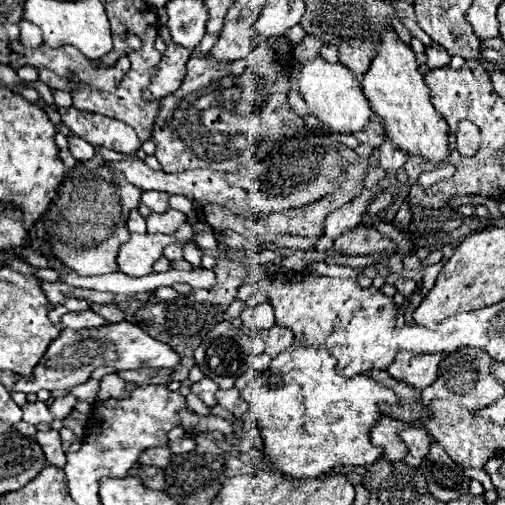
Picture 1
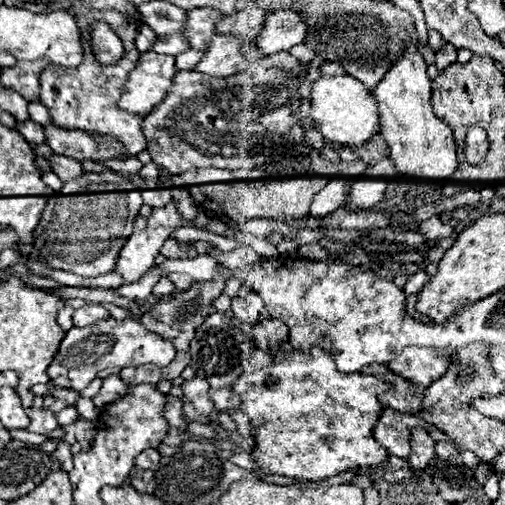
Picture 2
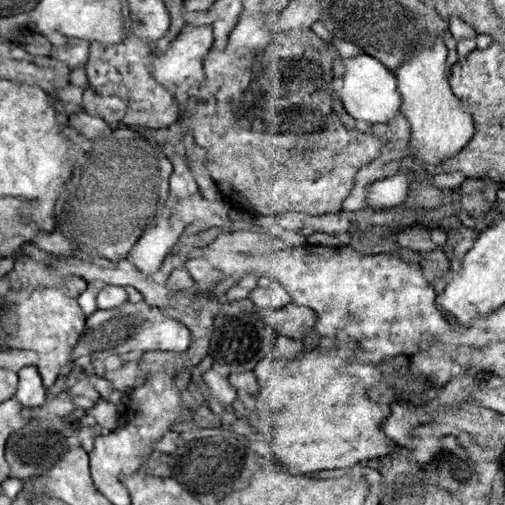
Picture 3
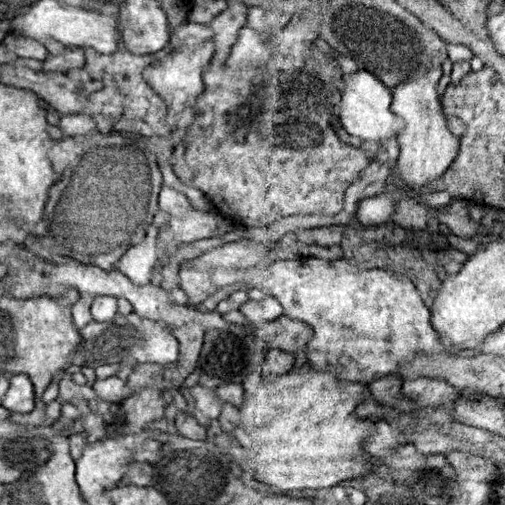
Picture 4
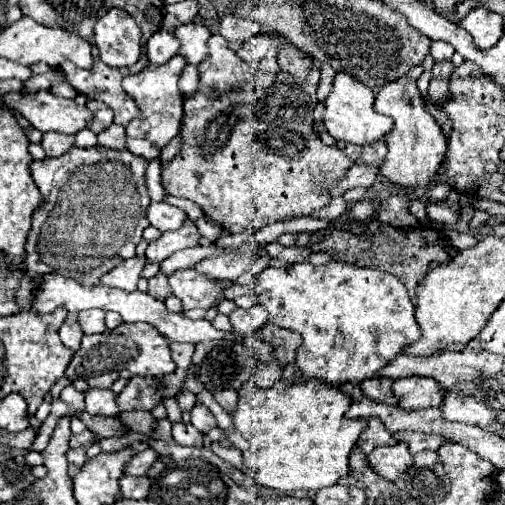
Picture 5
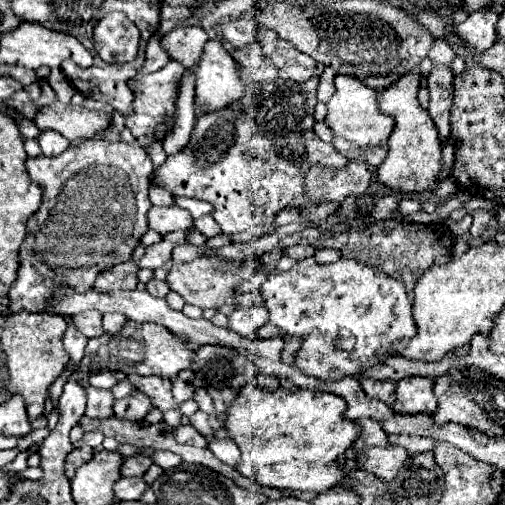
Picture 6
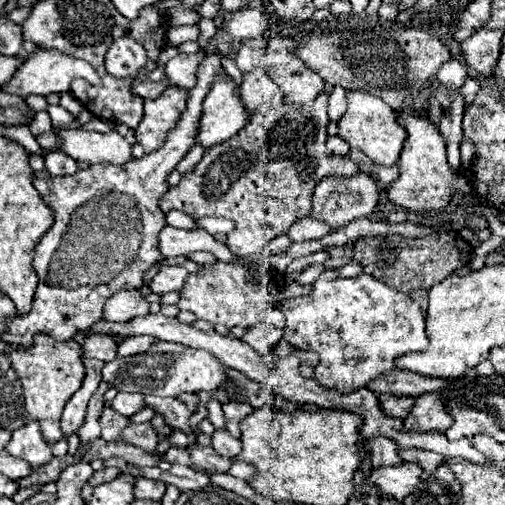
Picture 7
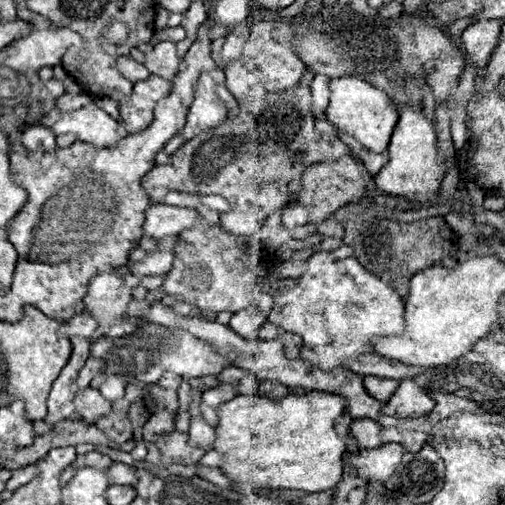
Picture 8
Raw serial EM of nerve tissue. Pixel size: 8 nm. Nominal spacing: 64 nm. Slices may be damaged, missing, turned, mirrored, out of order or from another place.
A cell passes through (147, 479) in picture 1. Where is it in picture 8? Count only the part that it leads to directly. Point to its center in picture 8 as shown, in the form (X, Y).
(119, 497)

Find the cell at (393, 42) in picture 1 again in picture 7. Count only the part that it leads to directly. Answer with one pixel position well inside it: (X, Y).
(425, 183)

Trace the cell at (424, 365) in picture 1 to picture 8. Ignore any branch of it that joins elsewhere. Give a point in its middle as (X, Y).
(411, 401)

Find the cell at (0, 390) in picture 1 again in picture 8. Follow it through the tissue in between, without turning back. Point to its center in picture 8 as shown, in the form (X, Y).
(9, 426)

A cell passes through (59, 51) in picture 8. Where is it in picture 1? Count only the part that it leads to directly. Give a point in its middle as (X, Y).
(85, 25)

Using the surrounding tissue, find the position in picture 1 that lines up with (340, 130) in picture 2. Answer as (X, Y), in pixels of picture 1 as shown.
(343, 119)

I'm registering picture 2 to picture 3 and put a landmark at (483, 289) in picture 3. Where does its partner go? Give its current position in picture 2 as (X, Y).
(459, 287)

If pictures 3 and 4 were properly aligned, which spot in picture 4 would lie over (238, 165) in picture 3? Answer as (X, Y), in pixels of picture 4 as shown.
(229, 177)

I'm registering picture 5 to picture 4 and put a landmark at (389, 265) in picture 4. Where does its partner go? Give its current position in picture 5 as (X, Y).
(377, 265)

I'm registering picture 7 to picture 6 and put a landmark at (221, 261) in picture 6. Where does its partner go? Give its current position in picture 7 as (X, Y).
(235, 280)

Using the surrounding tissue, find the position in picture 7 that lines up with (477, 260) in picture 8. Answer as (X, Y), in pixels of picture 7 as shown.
(495, 269)

